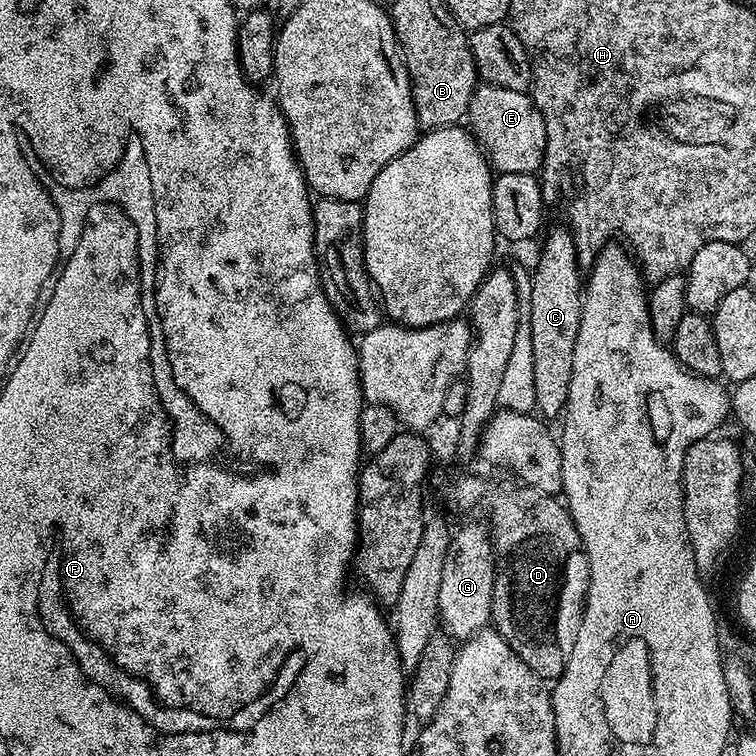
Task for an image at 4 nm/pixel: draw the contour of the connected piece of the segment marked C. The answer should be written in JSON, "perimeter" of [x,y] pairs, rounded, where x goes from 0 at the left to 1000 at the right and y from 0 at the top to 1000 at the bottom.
{"perimeter":[[[750,300],[730,302],[720,324],[714,328],[714,340],[709,344],[709,356],[702,356],[704,382],[696,398],[696,422],[701,429],[702,456],[706,468],[706,512],[709,526],[708,544],[716,552],[739,552],[751,530],[754,495],[759,495],[759,452],[765,452],[765,431],[770,426],[770,405],[772,389],[770,385],[770,351],[762,340],[762,321]]]}

